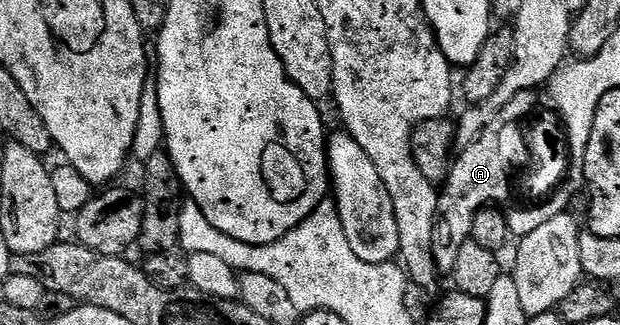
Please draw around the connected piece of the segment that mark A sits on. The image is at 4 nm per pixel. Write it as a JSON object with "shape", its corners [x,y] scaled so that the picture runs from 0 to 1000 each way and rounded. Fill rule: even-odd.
{"shape":[[[853,277],[840,283],[779,394],[774,418],[758,449],[745,458],[729,489],[723,535],[710,563],[705,600],[705,674],[698,692],[698,809],[713,846],[729,846],[740,763],[758,742],[756,717],[766,665],[779,643],[808,628],[821,597],[815,545],[832,505],[832,474],[848,471],[848,428],[834,403],[832,375],[855,360],[868,335],[866,289]]]}

